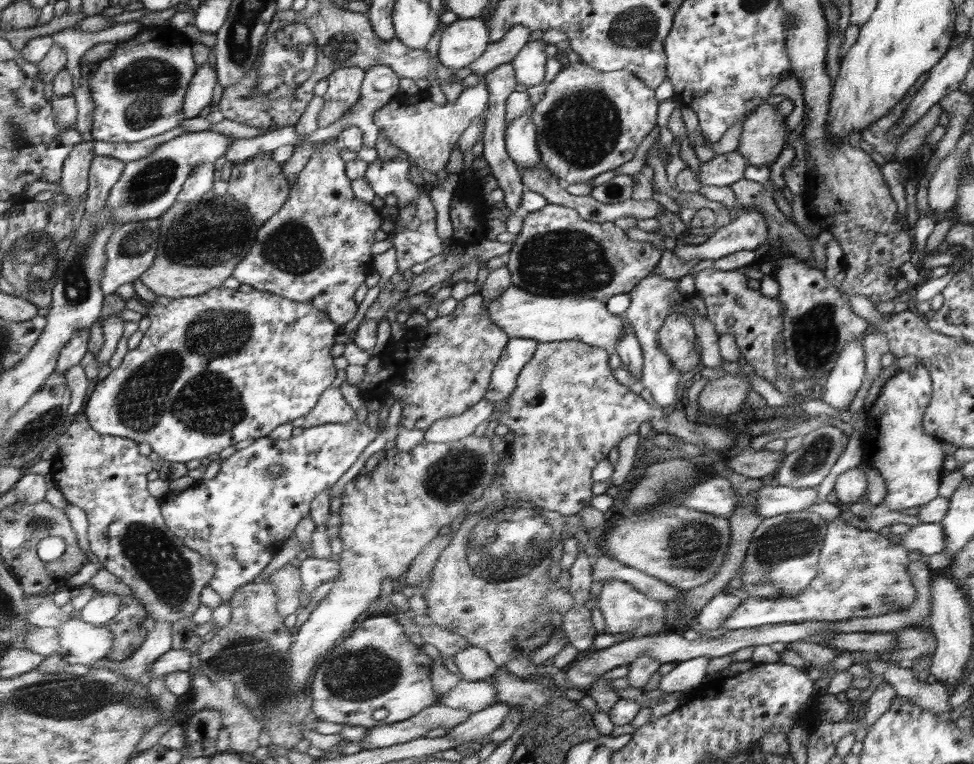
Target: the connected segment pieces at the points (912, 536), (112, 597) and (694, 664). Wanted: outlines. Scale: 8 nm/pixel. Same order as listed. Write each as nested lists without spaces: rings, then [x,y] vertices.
[[[940,523],[918,525],[910,527],[910,530],[895,538],[898,543],[907,548],[908,551],[918,550],[925,559],[932,554],[944,552],[944,528]]]
[[[114,593],[99,594],[92,597],[76,615],[84,622],[102,627],[119,613],[122,600],[120,595]]]
[[[694,658],[678,663],[672,671],[662,676],[658,690],[668,695],[674,692],[686,694],[701,686],[704,681],[708,664],[712,658]]]

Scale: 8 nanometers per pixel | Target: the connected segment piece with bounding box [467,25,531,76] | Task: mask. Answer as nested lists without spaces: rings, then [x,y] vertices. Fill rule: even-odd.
[[[513,26],[506,36],[488,45],[483,56],[480,56],[479,60],[467,67],[473,74],[481,76],[490,70],[494,70],[498,65],[502,66],[506,62],[511,62],[528,42],[530,32],[531,30],[526,26]]]

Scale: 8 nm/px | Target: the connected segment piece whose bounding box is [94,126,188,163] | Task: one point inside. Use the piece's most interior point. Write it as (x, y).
(126, 152)

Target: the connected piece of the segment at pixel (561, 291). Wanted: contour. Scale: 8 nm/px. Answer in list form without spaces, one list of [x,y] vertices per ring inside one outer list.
[[[548,204],[542,210],[524,218],[522,231],[512,239],[513,248],[505,256],[506,267],[512,274],[511,284],[522,287],[529,294],[549,297],[599,299],[606,303],[611,296],[629,294],[644,278],[650,277],[662,257],[662,250],[650,242],[631,240],[613,222],[596,223],[583,219],[571,207]]]

